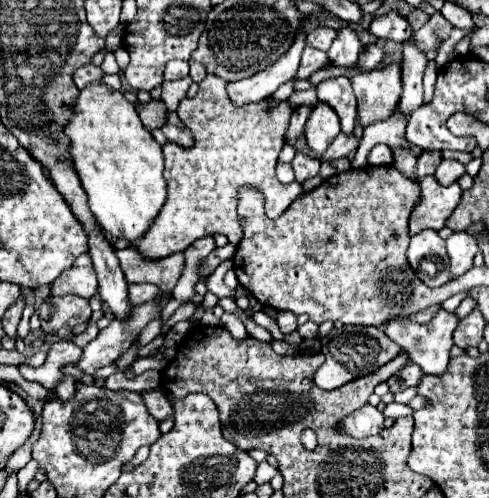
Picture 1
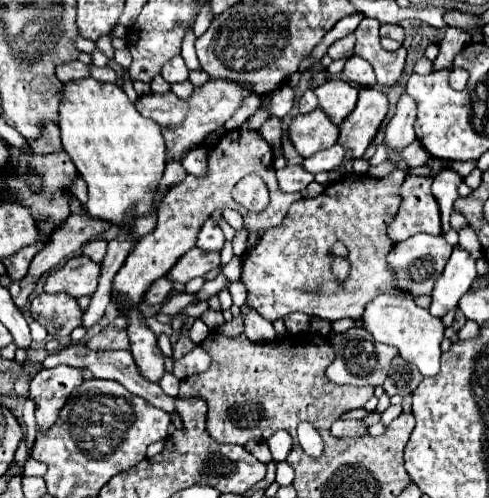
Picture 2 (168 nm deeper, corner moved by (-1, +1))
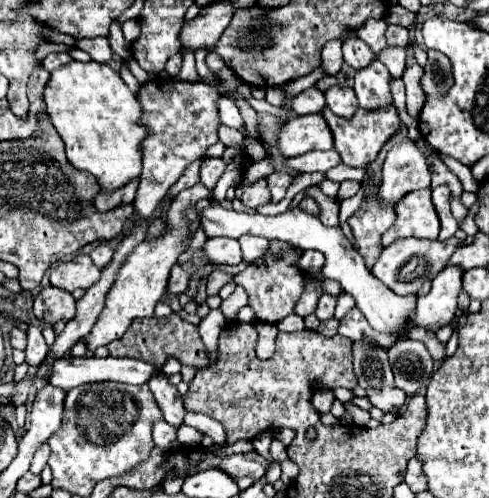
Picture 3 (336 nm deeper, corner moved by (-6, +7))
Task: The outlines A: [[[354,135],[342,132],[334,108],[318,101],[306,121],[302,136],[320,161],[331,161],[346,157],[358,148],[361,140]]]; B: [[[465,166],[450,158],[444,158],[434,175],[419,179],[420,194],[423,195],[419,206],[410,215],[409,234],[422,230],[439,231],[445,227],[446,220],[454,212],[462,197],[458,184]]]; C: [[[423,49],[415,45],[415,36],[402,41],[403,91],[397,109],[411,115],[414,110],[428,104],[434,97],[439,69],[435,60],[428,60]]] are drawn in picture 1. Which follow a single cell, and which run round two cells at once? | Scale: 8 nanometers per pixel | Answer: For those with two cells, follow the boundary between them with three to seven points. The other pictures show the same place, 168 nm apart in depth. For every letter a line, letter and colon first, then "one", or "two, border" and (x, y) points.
A: two, border (340, 130), (327, 148), (318, 156)
B: two, border (435, 175), (435, 178), (444, 185), (457, 181)
C: two, border (429, 60), (422, 77), (423, 104)

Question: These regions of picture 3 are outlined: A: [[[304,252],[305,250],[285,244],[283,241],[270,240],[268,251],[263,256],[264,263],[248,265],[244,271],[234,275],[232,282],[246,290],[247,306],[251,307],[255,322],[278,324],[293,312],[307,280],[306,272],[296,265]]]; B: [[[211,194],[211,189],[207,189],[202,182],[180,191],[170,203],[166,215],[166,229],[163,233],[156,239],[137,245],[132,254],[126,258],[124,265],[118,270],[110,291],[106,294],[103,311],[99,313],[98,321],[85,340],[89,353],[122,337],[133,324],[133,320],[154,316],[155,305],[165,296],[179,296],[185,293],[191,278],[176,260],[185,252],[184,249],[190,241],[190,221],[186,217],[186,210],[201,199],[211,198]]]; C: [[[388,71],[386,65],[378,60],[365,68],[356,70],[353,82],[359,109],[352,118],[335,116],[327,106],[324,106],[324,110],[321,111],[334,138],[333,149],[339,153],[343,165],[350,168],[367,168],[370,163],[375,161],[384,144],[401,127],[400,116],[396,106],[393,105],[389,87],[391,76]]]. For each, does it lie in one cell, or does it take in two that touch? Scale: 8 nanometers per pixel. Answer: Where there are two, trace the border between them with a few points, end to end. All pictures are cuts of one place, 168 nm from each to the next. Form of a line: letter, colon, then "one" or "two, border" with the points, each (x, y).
A: one
B: two, border (176, 263), (170, 269), (167, 278), (164, 291), (166, 295)
C: two, border (392, 104), (390, 103), (386, 107), (375, 110), (359, 107)

